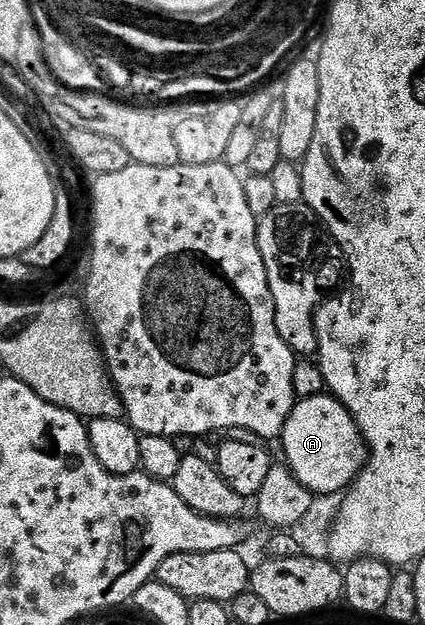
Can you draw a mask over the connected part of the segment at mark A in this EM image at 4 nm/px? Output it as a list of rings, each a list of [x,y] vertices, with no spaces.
[[[333,394],[298,400],[282,431],[281,444],[286,451],[285,463],[294,471],[296,478],[300,478],[300,482],[304,482],[304,486],[308,486],[308,490],[319,497],[330,496],[333,492],[345,493],[346,489],[358,479],[368,455],[366,440],[354,420],[354,415]]]

